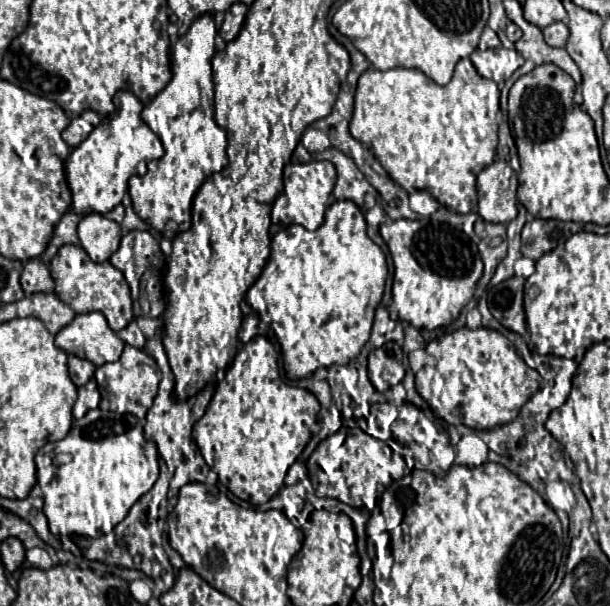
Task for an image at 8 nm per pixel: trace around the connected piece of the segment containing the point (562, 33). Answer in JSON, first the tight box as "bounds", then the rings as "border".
{"bounds":[543,23,569,47],"border":[[[551,23],[549,27],[543,29],[543,35],[551,47],[565,47],[569,39],[569,29],[565,23]]]}

